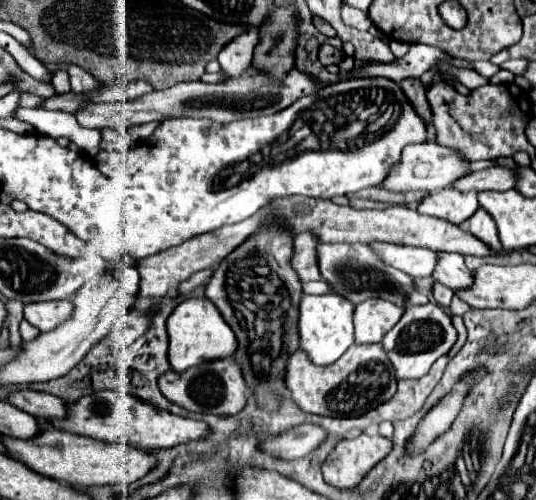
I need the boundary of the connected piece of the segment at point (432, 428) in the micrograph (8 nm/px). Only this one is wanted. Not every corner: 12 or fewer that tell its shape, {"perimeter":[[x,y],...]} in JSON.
{"perimeter":[[477,366],[457,380],[417,424],[407,454],[423,454],[451,430],[471,388],[487,374]]}

